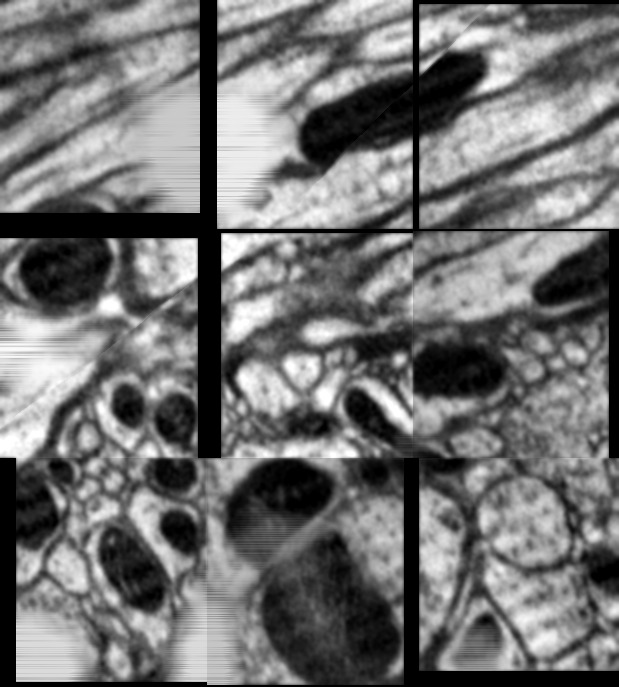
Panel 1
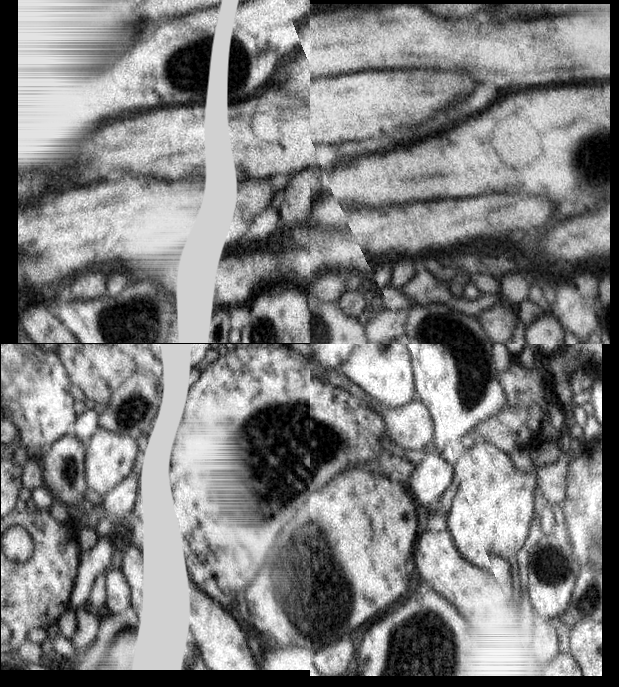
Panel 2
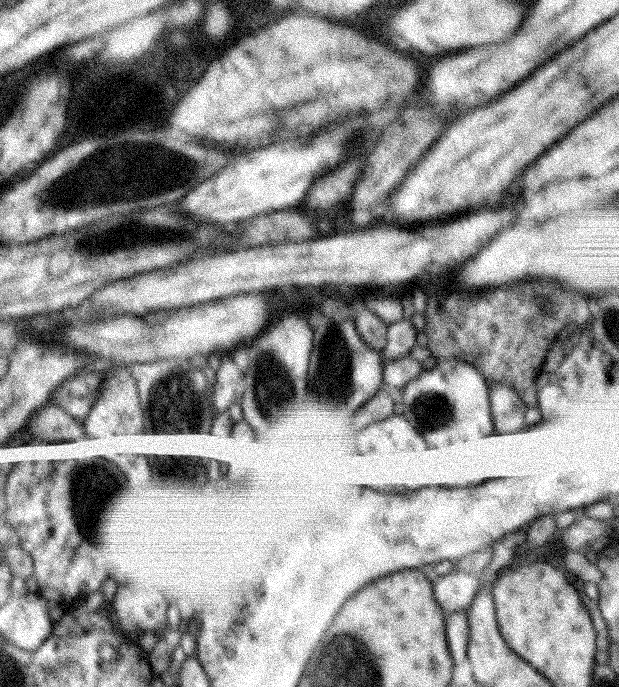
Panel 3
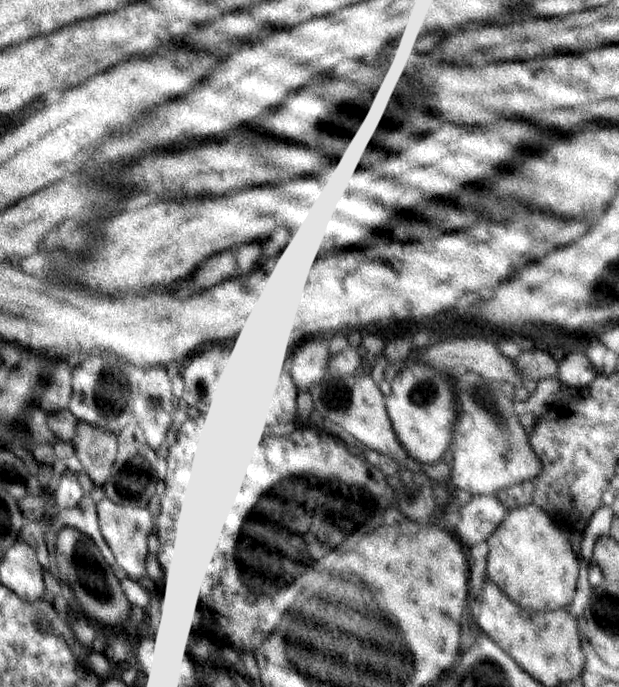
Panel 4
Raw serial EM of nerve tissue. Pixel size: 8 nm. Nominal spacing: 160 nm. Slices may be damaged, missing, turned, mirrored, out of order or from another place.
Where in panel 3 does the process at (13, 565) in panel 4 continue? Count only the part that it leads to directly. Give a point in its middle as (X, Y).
(24, 621)

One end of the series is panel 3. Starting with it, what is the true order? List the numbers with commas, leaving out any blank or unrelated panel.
3, 2, 4, 1

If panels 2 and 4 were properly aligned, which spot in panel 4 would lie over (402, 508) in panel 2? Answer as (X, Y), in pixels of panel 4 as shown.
(447, 561)

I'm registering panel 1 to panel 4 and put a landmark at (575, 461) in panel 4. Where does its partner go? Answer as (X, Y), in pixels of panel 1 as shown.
(551, 441)

